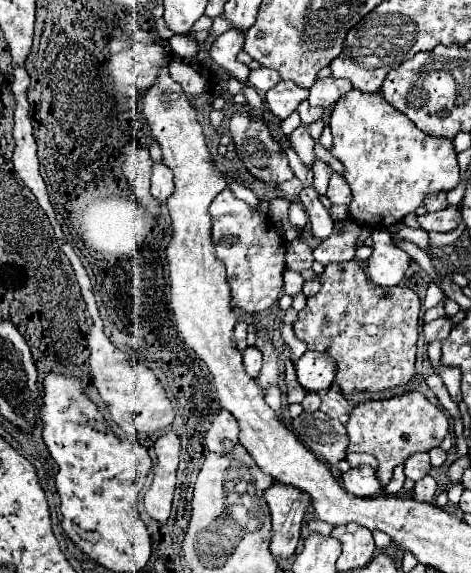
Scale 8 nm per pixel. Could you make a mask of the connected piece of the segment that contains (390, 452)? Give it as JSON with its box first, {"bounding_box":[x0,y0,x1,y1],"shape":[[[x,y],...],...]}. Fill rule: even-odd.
{"bounding_box":[347,392,449,486],"shape":[[[407,392],[399,398],[359,404],[347,422],[349,448],[347,452],[367,452],[379,462],[377,478],[387,486],[391,472],[397,464],[405,462],[415,452],[429,452],[439,446],[449,432],[449,420],[443,410],[433,406],[421,392]]]}

